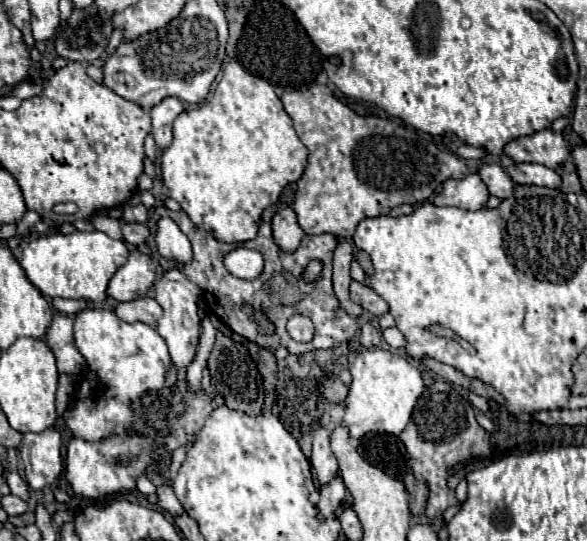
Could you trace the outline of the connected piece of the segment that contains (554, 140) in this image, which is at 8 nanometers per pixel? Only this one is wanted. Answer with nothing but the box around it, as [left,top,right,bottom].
[503,129,569,169]

